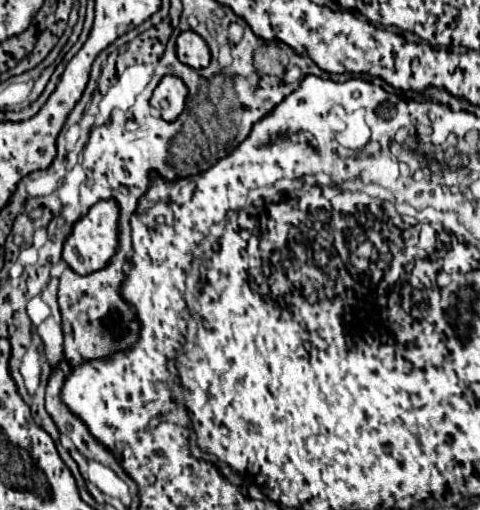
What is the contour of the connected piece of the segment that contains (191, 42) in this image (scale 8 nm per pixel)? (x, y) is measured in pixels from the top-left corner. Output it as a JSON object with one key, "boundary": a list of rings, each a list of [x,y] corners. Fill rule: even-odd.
{"boundary":[[[185,31],[177,37],[177,57],[181,63],[185,63],[193,69],[203,69],[211,61],[207,43],[195,31]]]}

